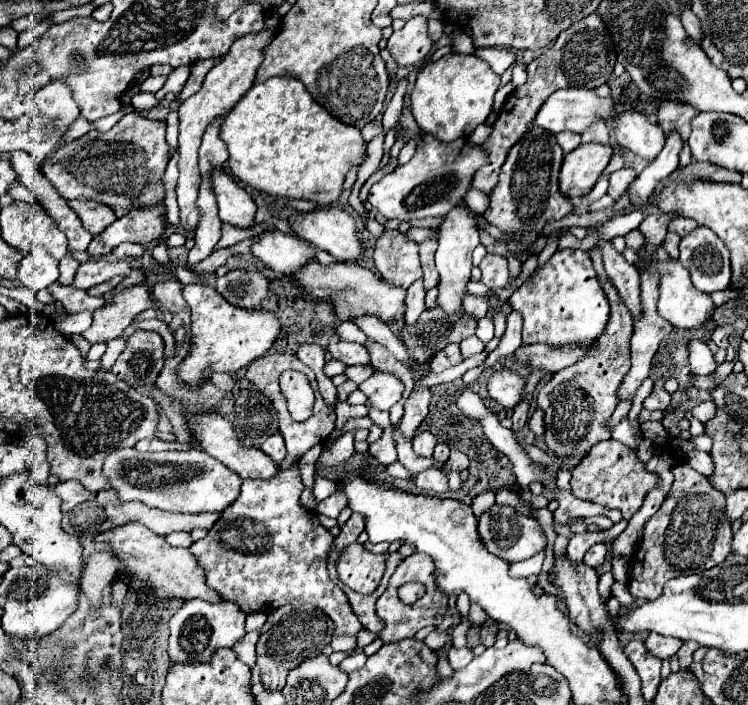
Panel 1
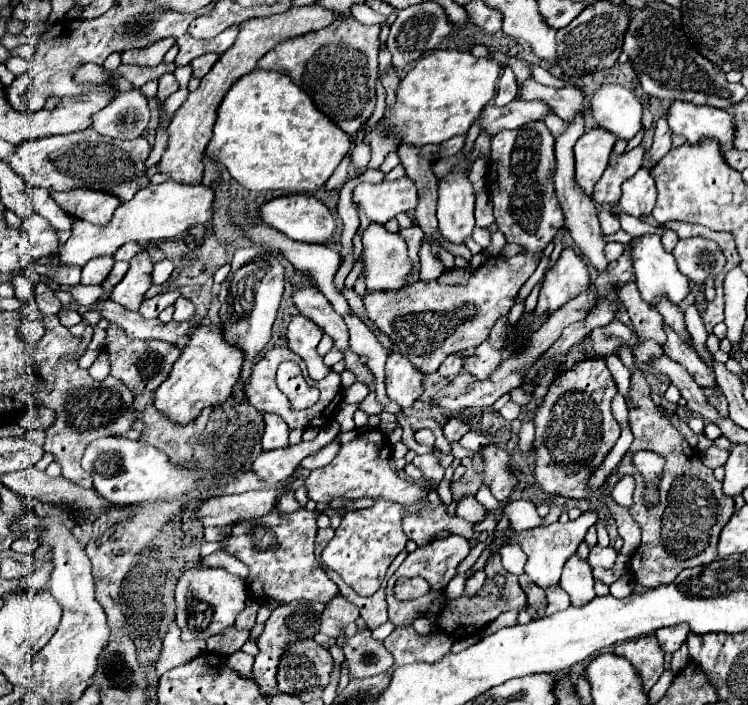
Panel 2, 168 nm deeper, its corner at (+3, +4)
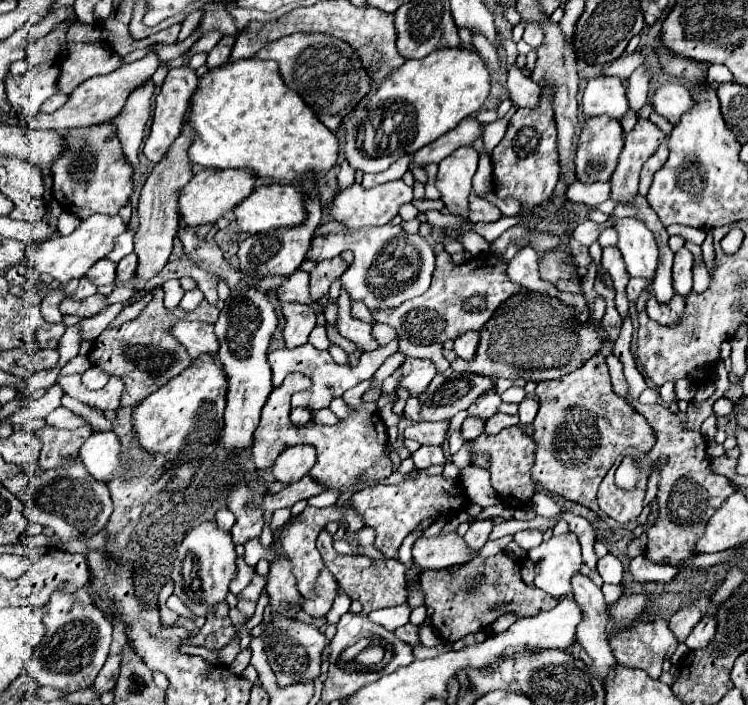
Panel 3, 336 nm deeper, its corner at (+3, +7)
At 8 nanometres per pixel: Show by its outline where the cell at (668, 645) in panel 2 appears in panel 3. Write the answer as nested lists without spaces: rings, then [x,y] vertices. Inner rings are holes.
[[[684,607],[684,609],[676,611],[668,623],[670,623],[670,629],[676,635],[676,639],[684,641],[688,637],[688,633],[694,629],[694,625],[700,621],[700,617],[702,617],[702,613],[698,607]]]

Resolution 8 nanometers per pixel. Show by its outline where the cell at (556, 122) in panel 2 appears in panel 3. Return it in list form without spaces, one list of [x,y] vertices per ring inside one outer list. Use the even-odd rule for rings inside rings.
[[[512,65],[508,71],[508,89],[518,107],[534,109],[536,101],[540,101],[540,87],[530,77],[522,75],[518,65]]]

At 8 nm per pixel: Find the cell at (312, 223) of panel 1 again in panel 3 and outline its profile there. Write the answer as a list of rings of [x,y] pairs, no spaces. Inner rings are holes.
[[[270,183],[270,185],[262,185],[258,189],[254,189],[244,201],[240,201],[234,209],[234,219],[238,223],[238,227],[246,233],[260,233],[260,231],[268,231],[274,227],[292,227],[300,221],[304,221],[306,217],[306,209],[304,209],[304,195],[300,191],[296,191],[292,185],[280,185],[280,183]]]

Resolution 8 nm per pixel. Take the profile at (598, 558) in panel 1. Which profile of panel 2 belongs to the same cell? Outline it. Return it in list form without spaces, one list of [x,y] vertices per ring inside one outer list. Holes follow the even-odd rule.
[[[592,546],[590,554],[588,554],[588,564],[590,566],[602,566],[602,568],[610,568],[616,560],[616,550],[614,548],[602,548],[602,546]]]

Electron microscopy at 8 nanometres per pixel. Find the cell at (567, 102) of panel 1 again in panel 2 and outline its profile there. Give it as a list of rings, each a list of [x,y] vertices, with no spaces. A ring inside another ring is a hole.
[[[514,100],[502,108],[488,104],[482,110],[480,120],[482,120],[482,130],[496,134],[500,130],[512,130],[534,120],[544,120],[544,116],[548,114],[554,114],[554,110],[542,100],[530,100],[530,102]]]

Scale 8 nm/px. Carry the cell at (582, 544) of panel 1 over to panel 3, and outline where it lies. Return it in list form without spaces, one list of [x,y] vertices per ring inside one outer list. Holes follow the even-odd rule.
[[[578,573],[572,579],[574,599],[582,609],[582,621],[576,627],[576,639],[582,649],[590,655],[594,671],[604,681],[612,667],[616,667],[616,657],[608,645],[608,607],[600,587],[596,587],[588,577]]]

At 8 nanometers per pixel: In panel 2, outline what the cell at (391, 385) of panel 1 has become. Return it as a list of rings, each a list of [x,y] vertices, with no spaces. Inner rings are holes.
[[[392,352],[386,362],[386,394],[396,400],[402,408],[412,406],[414,400],[420,398],[424,386],[422,376],[408,364],[408,358],[404,358],[398,352]]]

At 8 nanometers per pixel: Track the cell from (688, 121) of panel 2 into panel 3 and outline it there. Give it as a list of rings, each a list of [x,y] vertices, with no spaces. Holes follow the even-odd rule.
[[[668,81],[660,85],[652,95],[652,107],[658,115],[666,117],[670,123],[680,121],[684,109],[692,107],[690,91],[676,81]]]

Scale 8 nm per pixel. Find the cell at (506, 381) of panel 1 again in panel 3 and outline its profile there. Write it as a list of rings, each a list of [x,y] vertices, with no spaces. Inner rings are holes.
[[[468,331],[468,333],[460,335],[460,337],[454,341],[454,353],[456,353],[458,357],[470,361],[470,359],[476,355],[478,341],[480,341],[480,333],[476,333],[476,331]]]

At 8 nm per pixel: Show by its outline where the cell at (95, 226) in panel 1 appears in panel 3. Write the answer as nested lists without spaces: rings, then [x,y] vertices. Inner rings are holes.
[[[112,121],[68,129],[62,137],[62,153],[52,163],[54,199],[80,219],[94,213],[118,213],[124,205],[128,205],[134,191],[134,171],[122,153],[122,145]]]

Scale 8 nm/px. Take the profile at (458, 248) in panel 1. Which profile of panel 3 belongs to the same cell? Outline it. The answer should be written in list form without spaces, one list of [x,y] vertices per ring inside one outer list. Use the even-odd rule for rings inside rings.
[[[460,147],[438,165],[436,187],[442,193],[442,201],[452,215],[468,213],[468,195],[472,189],[472,177],[478,167],[478,153],[474,147]]]

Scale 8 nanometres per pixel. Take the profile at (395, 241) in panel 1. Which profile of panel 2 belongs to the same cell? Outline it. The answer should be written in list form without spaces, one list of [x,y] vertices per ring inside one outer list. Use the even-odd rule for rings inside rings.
[[[410,226],[406,230],[400,230],[400,236],[406,240],[408,244],[408,256],[410,256],[410,262],[412,262],[412,270],[416,272],[420,268],[420,260],[418,260],[418,252],[420,252],[420,242],[424,238],[422,230],[418,226]]]

